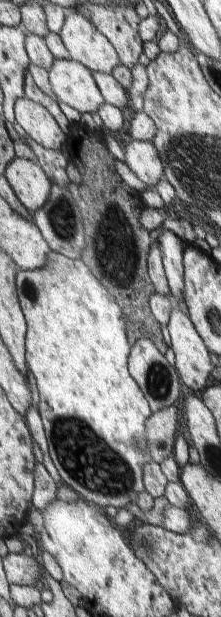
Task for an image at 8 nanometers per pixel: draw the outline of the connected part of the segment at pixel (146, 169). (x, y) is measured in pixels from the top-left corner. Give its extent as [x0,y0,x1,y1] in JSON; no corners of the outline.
[125,140,165,188]

